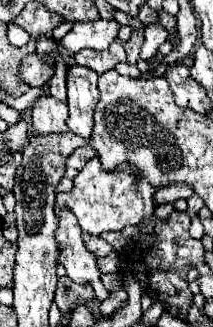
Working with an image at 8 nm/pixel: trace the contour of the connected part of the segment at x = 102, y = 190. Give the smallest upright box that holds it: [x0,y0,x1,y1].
[55,157,157,235]

